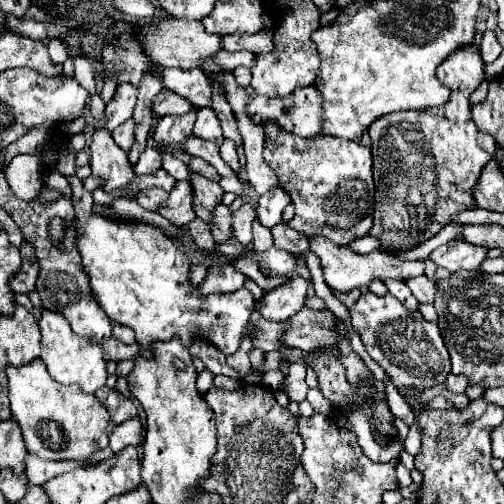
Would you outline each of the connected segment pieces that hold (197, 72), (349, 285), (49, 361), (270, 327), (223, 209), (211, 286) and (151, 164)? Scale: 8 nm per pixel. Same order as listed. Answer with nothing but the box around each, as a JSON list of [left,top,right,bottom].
[[162,68,212,106],[310,236,424,294],[40,312,108,394],[254,320,284,352],[212,204,234,244],[202,264,248,294],[134,148,162,176]]

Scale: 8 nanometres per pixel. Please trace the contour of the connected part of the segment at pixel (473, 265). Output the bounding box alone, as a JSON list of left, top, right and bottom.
[428,238,486,272]

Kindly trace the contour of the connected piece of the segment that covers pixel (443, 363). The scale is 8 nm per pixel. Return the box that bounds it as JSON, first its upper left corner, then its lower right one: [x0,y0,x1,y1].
[350,294,450,390]

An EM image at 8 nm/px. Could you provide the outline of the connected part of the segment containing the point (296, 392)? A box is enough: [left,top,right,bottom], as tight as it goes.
[286,360,308,403]

